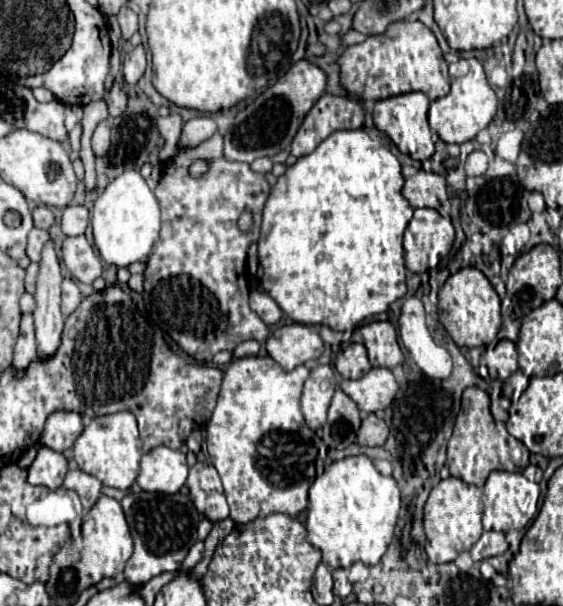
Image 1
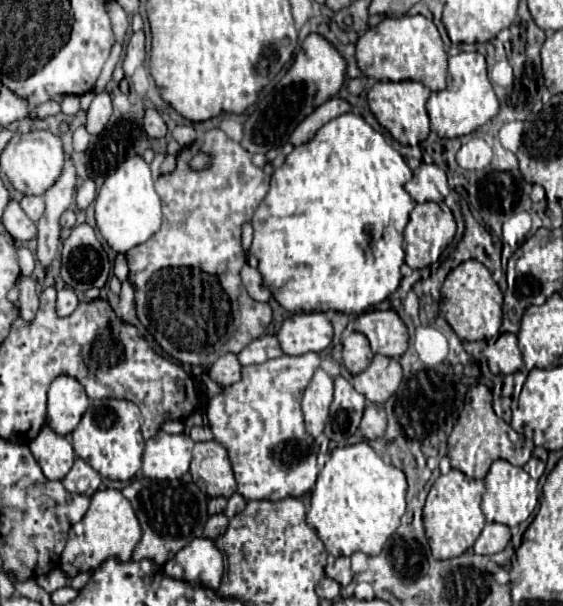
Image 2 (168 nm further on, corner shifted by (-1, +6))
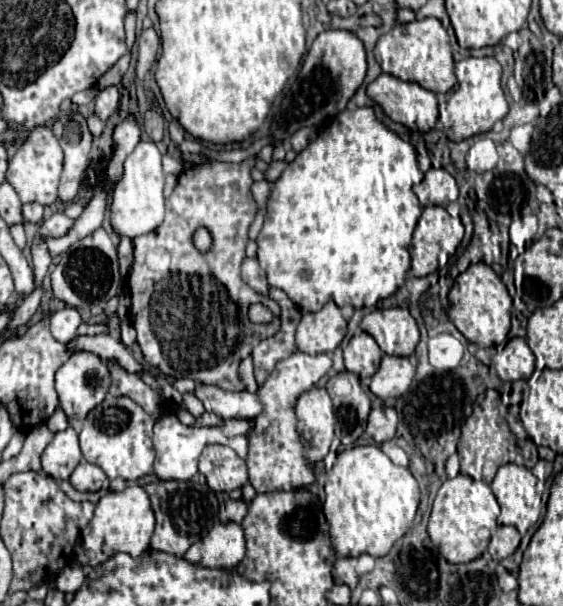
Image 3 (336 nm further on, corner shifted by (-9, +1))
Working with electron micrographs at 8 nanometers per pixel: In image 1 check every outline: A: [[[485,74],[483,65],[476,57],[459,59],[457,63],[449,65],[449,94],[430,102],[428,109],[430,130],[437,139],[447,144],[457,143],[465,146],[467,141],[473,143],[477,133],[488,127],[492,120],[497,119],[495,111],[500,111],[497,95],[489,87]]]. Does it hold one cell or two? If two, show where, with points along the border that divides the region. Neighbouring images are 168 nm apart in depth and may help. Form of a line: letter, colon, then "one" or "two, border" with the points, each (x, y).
A: one

